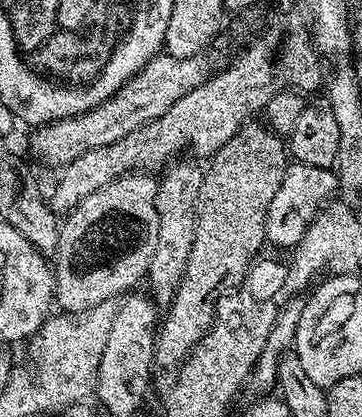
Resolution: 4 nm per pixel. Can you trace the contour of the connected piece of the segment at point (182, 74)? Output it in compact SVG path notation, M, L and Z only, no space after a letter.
M163 52L150 60L138 73L128 79L106 101L100 102L94 109L86 113L78 113L75 117L66 117L49 125L40 125L29 130L30 153L38 161L46 165L61 167L72 163L72 159L80 159L87 151L96 151L96 147L108 147L108 143L116 143L116 139L124 139L124 135L132 135L136 127L144 127L144 123L152 123L152 119L160 119L172 103L184 99L188 91L196 91L212 76L212 68L205 61L205 56L174 57Z

